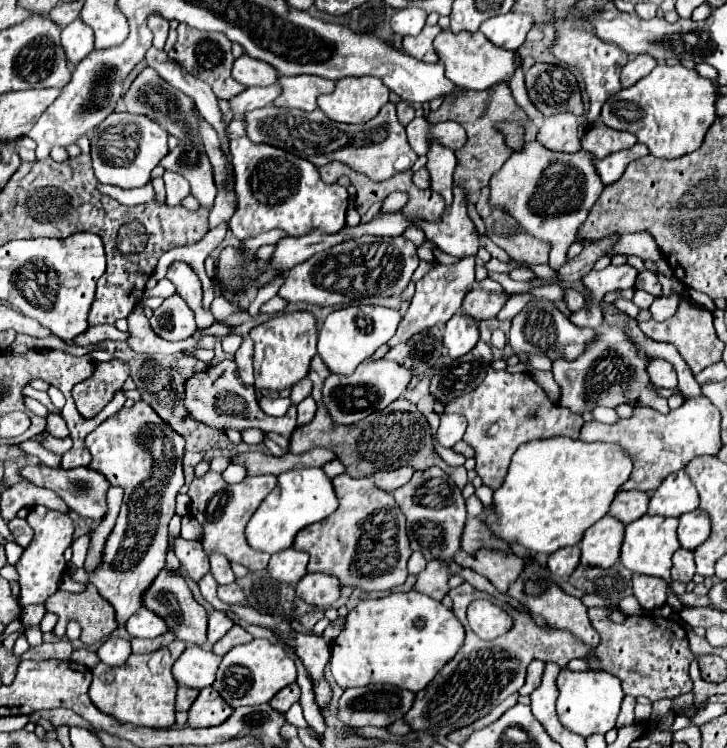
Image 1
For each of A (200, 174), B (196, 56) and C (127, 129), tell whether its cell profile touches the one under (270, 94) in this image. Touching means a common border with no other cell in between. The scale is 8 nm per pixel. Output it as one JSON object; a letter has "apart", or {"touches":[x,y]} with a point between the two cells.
{"A":"apart","B":{"touches":[239,94]},"C":"apart"}

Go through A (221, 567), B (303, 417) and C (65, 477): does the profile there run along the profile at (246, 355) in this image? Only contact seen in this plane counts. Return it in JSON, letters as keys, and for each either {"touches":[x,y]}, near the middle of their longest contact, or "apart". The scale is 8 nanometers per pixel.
{"A":"apart","B":"apart","C":"apart"}

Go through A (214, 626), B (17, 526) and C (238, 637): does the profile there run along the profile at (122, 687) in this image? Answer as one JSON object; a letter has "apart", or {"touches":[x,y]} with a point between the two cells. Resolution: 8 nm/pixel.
{"A":"apart","B":"apart","C":"apart"}

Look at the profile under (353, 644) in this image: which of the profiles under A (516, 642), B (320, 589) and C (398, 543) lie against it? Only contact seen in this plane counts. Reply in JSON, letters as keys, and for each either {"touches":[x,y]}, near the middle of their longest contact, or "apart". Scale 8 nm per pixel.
{"A":{"touches":[454,655]},"B":"apart","C":{"touches":[393,590]}}

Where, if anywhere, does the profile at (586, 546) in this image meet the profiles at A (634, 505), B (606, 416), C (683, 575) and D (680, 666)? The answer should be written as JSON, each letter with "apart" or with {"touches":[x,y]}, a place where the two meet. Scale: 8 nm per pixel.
{"A":{"touches":[617,519]},"B":"apart","C":"apart","D":"apart"}

